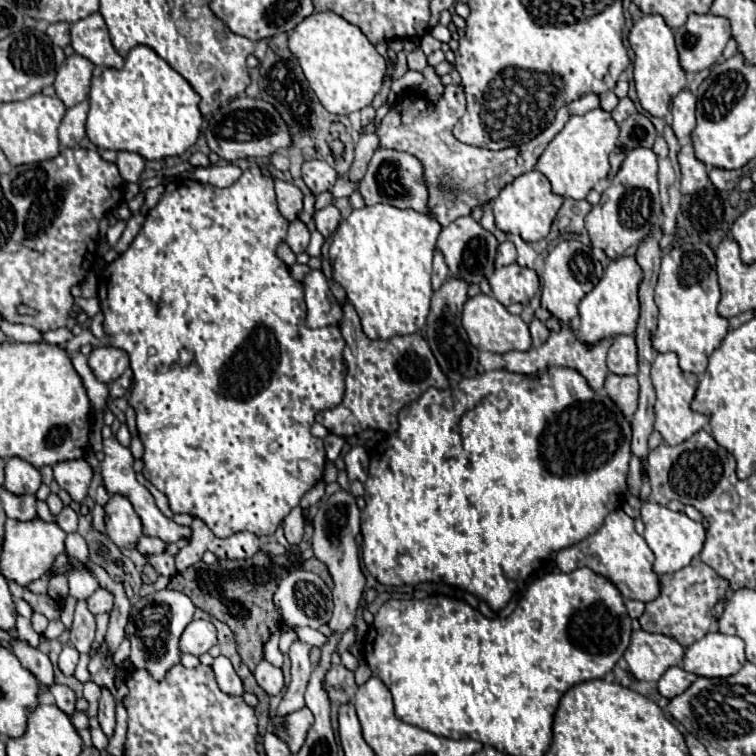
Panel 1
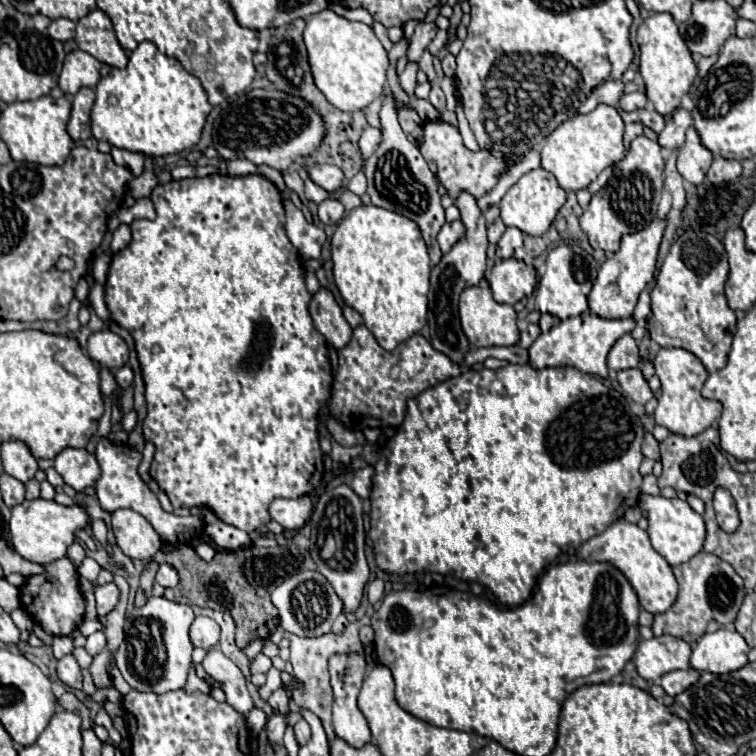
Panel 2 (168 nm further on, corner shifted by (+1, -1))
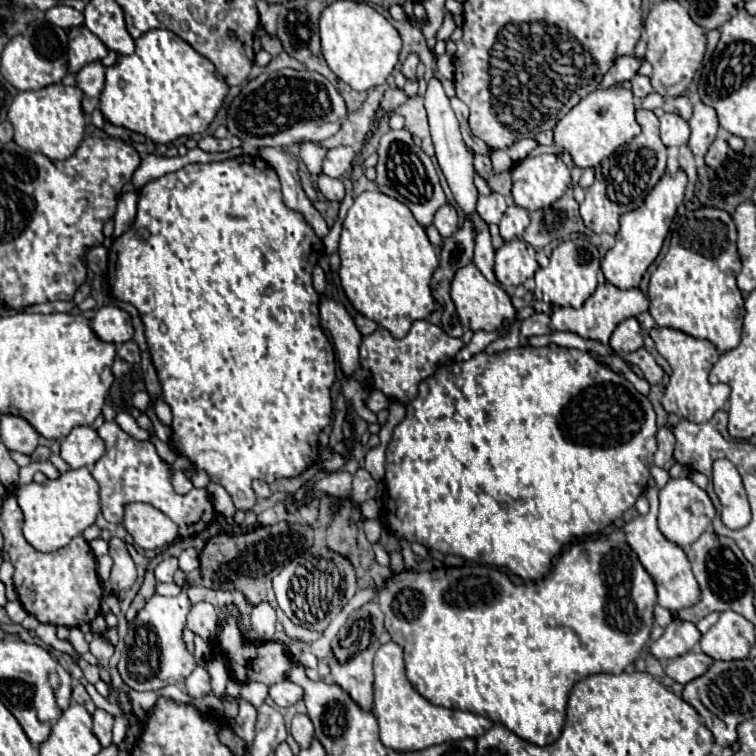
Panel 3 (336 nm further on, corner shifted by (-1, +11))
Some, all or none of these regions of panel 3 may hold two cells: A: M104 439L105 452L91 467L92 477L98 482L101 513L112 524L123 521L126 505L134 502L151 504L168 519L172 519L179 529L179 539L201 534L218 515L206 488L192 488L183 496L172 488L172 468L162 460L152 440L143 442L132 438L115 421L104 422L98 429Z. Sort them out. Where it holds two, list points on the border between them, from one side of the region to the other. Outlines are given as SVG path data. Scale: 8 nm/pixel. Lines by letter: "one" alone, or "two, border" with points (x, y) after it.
A: one

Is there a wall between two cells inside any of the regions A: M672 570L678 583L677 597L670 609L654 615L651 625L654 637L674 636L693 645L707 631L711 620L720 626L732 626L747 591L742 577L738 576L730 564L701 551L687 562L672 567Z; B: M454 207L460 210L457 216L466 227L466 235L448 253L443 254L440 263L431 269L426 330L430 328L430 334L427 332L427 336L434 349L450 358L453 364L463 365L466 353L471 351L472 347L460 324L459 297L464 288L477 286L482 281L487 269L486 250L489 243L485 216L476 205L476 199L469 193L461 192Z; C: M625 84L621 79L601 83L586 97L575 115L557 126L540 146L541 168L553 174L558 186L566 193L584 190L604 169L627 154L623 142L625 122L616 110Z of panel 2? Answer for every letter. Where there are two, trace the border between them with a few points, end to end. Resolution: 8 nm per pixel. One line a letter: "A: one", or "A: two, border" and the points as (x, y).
A: one
B: one
C: two, border (615, 107), (600, 103), (589, 112), (576, 113)

